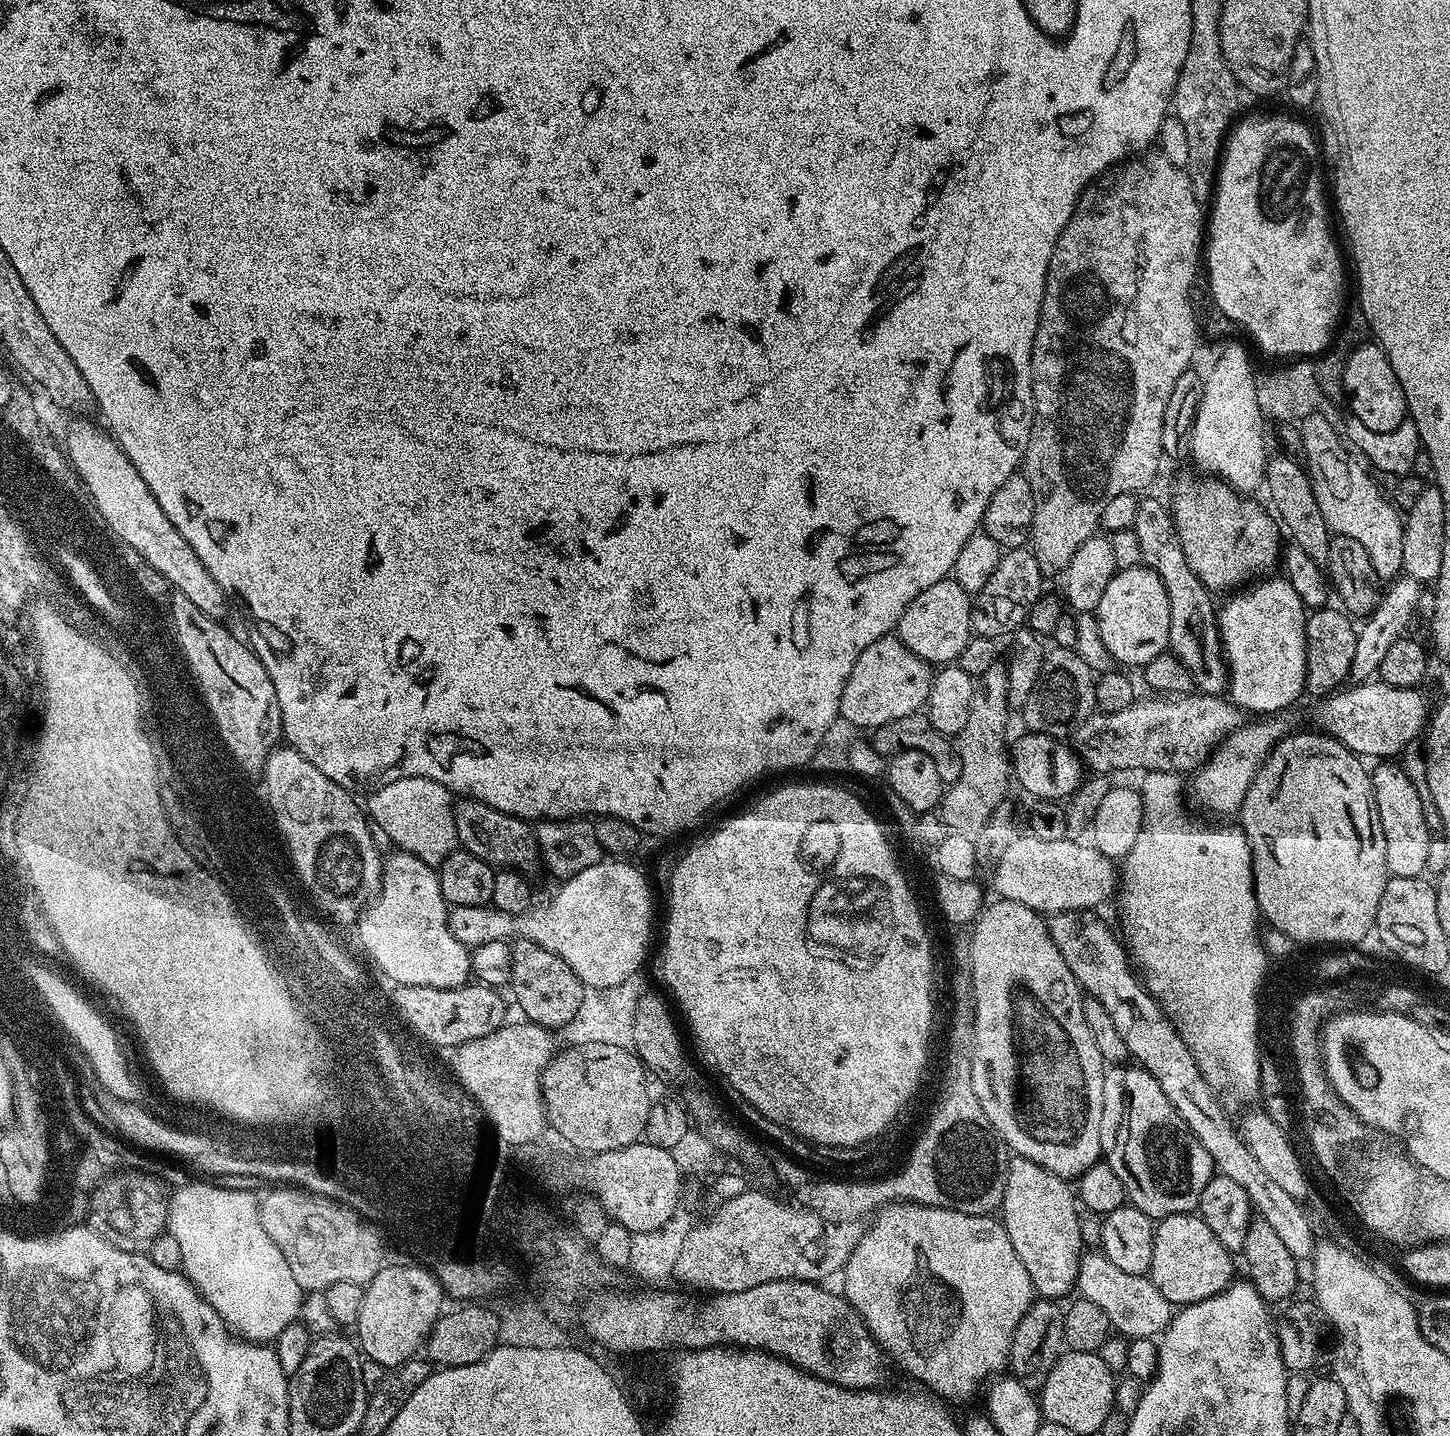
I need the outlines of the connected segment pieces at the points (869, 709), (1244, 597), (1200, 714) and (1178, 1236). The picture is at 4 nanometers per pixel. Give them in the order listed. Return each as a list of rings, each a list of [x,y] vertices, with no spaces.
[[[889,634],[871,643],[851,667],[850,676],[841,688],[838,714],[852,726],[878,730],[887,722],[921,711],[927,705],[933,667],[918,659],[909,645],[895,636]]]
[[[1280,574],[1257,579],[1244,589],[1235,593],[1240,610],[1240,628],[1226,628],[1226,643],[1223,644],[1224,659],[1228,665],[1227,695],[1282,694],[1282,678],[1292,678],[1292,668],[1306,668],[1304,603],[1298,594],[1294,594],[1294,586],[1290,586],[1290,582]]]
[[[1191,692],[1185,696],[1182,695],[1163,695],[1156,694],[1149,695],[1150,698],[1141,700],[1141,698],[1132,701],[1122,712],[1114,713],[1101,713],[1100,712],[1100,748],[1114,748],[1114,764],[1119,764],[1122,770],[1129,770],[1134,768],[1142,770],[1141,772],[1181,772],[1185,775],[1191,776],[1196,770],[1203,767],[1208,767],[1212,752],[1217,744],[1220,744],[1230,733],[1236,731],[1243,725],[1244,714],[1235,704],[1229,699],[1221,696],[1206,695],[1204,693]]]
[[[1179,1213],[1155,1225],[1154,1258],[1149,1278],[1172,1306],[1196,1304],[1217,1296],[1233,1281],[1233,1255],[1198,1214]]]

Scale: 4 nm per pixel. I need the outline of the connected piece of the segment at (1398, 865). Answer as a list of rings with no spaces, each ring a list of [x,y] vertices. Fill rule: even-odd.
[[[1393,761],[1380,762],[1371,771],[1372,792],[1377,806],[1377,812],[1382,821],[1384,837],[1386,839],[1386,862],[1389,873],[1398,877],[1421,877],[1425,870],[1428,848],[1432,839],[1432,832],[1428,830],[1428,824],[1422,808],[1420,794],[1411,778]]]

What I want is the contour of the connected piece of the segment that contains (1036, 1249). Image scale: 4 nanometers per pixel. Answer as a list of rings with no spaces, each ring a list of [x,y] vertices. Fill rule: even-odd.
[[[1022,1156],[1009,1159],[1000,1216],[1011,1245],[1030,1274],[1032,1287],[1044,1298],[1059,1298],[1077,1285],[1083,1255],[1082,1232],[1075,1196],[1065,1179]]]

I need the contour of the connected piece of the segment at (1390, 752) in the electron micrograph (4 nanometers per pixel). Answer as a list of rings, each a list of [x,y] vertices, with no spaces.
[[[1381,680],[1348,686],[1348,689],[1321,699],[1314,712],[1315,726],[1321,733],[1337,739],[1353,753],[1368,758],[1389,759],[1401,755],[1400,692]]]

